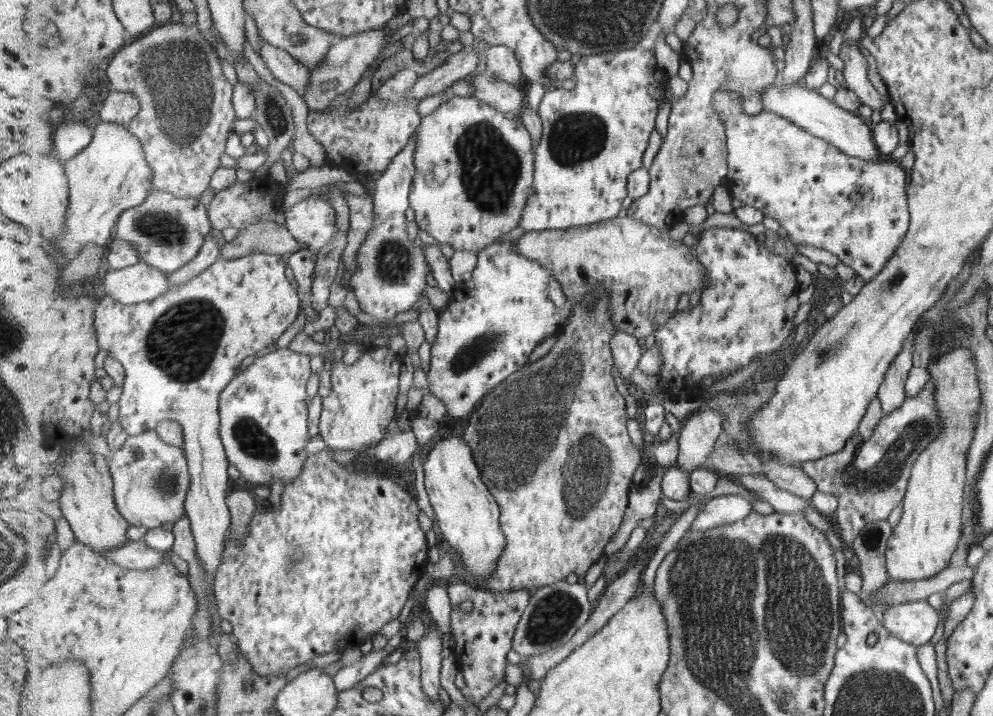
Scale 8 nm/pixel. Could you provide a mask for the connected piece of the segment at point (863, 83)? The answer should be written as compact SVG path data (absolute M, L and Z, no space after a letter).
M862 38L858 41L843 42L838 56L844 61L845 90L851 90L860 99L860 102L879 111L887 102L873 89L873 82L869 80L869 62L865 54L861 54Z

